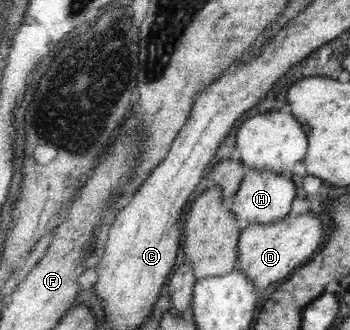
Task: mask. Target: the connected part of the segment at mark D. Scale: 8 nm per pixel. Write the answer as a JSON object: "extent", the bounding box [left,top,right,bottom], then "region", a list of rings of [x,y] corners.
{"extent":[236,212,327,292],"region":[[[312,212],[291,214],[273,224],[253,223],[244,228],[241,233],[240,261],[236,270],[248,275],[256,283],[258,292],[261,292],[272,283],[291,277],[315,257],[315,251],[319,251],[317,247],[325,241],[325,235],[327,235],[327,229],[323,219]]]}

